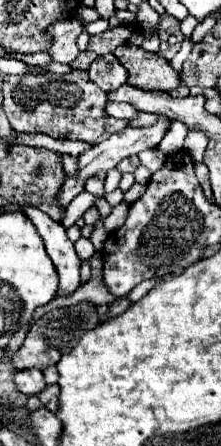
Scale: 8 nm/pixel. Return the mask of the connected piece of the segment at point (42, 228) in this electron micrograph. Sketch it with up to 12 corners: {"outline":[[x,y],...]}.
{"outline":[[34,205],[22,209],[34,221],[62,283],[58,295],[80,285],[80,259],[62,223]]}

